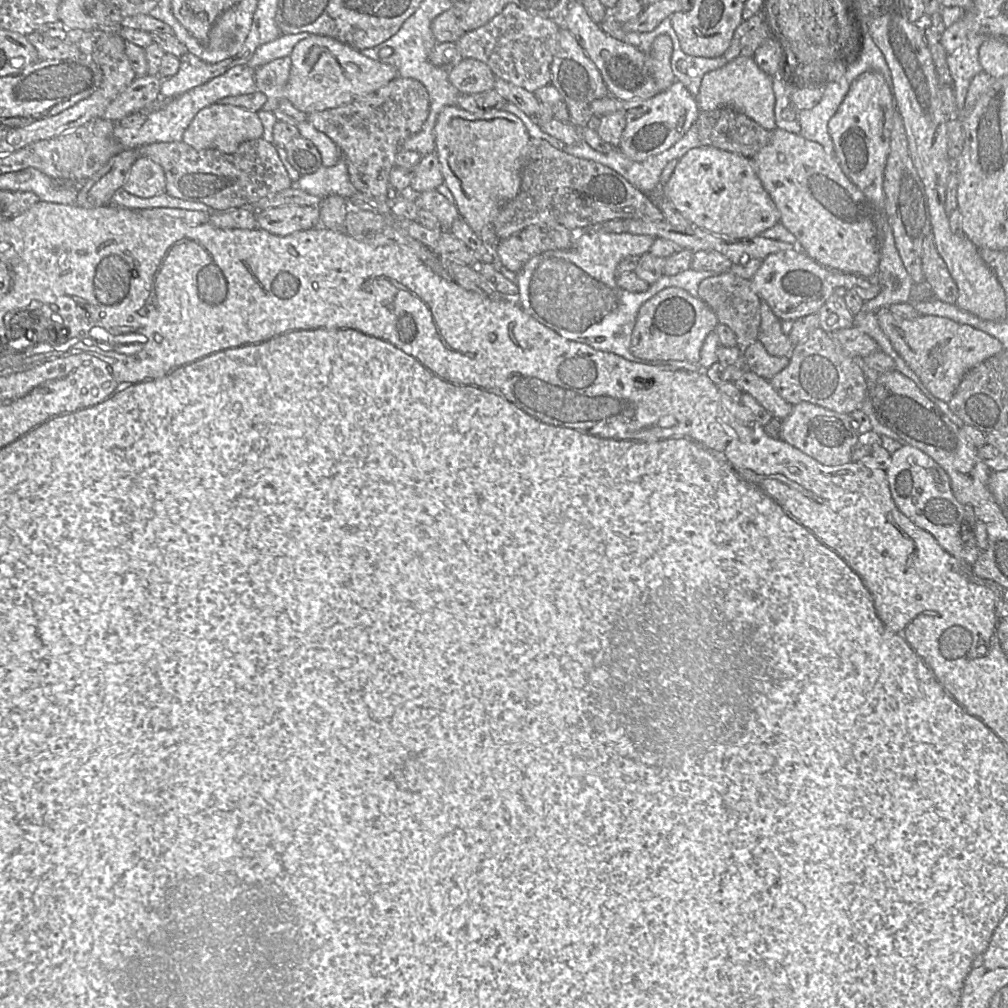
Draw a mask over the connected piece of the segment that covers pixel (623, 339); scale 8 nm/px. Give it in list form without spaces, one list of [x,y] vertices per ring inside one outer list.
[[[585,230],[572,233],[571,245],[567,250],[550,250],[528,260],[517,272],[518,304],[531,317],[544,326],[552,329],[563,338],[586,344],[595,350],[616,354],[632,362],[650,362],[635,357],[630,352],[631,334],[640,307],[661,290],[677,287],[685,290],[693,297],[698,297],[698,286],[705,278],[717,275],[712,271],[695,271],[688,269],[673,276],[662,275],[658,281],[650,285],[645,292],[632,293],[618,287],[616,268],[618,263],[628,256],[638,256],[650,251],[654,237],[622,233],[596,233]]]

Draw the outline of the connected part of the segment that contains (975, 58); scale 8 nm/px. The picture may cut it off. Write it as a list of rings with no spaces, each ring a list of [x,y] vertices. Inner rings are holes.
[[[976,35],[969,38],[964,45],[947,56],[958,109],[963,109],[972,78],[983,71],[979,62],[979,48],[988,37],[990,36]]]

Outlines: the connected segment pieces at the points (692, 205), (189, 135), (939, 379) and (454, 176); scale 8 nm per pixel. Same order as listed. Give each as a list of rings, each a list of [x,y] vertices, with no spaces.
[[[700,146],[683,155],[663,191],[693,226],[735,240],[759,236],[780,220],[780,213],[757,177],[751,159],[714,147]]]
[[[214,103],[201,109],[182,136],[182,141],[195,149],[217,149],[232,154],[243,142],[262,138],[264,128],[256,112],[228,104]]]
[[[888,308],[880,309],[876,314],[882,331],[906,365],[917,375],[934,397],[946,403],[951,400],[961,380],[969,370],[1003,350],[1002,343],[997,338],[949,318],[919,315],[914,319],[903,319],[893,315]]]
[[[447,106],[436,118],[434,133],[443,183],[453,195],[459,216],[484,243],[496,246],[499,240],[494,231],[494,219],[500,208],[520,190],[531,139],[523,121],[498,109],[471,113],[457,106]]]

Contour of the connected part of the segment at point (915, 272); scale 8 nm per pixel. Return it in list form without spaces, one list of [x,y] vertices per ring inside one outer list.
[[[896,109],[893,116],[890,149],[884,170],[883,191],[884,216],[891,227],[896,248],[913,282],[920,283],[924,280],[922,245],[924,238],[931,233],[931,218],[924,184],[909,154],[903,121]]]

